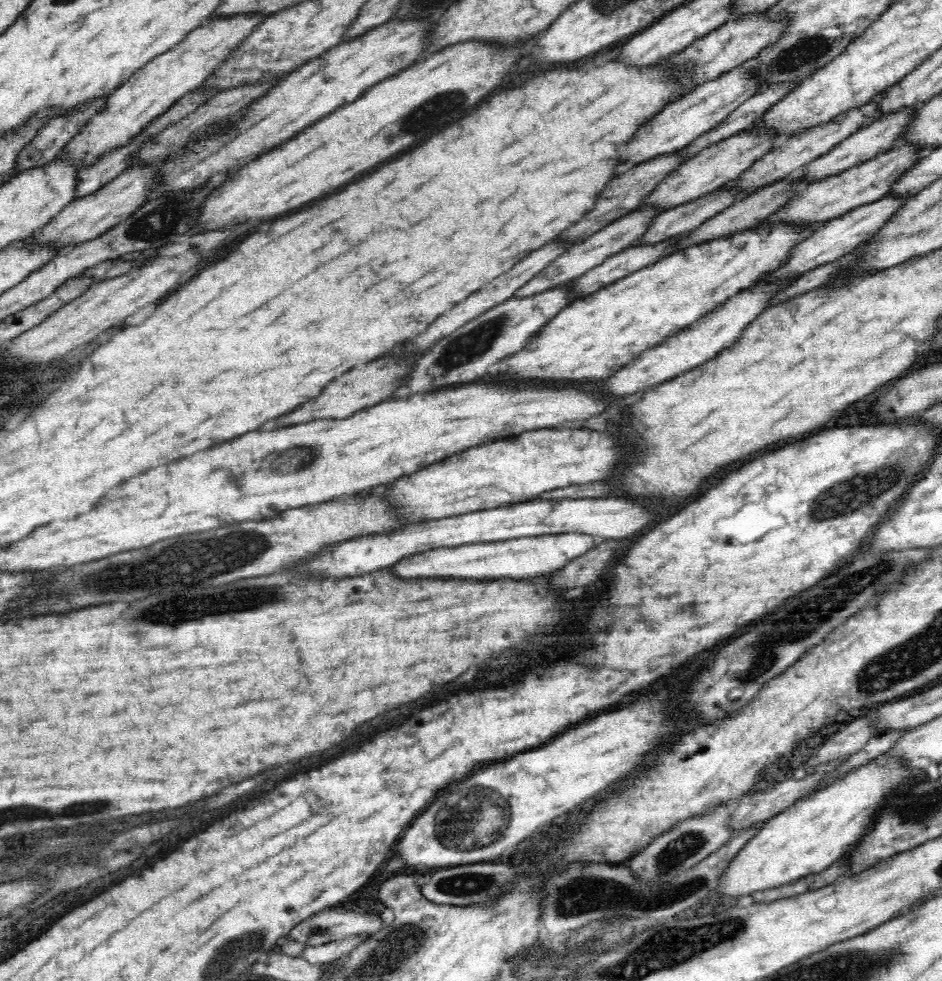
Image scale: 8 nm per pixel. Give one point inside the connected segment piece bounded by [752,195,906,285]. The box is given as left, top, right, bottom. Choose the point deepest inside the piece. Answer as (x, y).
(827, 243)

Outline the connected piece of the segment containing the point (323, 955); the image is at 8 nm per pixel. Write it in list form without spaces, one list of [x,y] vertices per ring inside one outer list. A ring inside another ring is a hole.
[[[368,935],[353,936],[337,941],[327,942],[320,946],[306,946],[306,948],[304,948],[304,952],[302,952],[300,956],[312,964],[328,965],[338,960],[338,958],[346,956],[348,952],[354,950],[356,946],[360,946],[360,944],[368,938]]]

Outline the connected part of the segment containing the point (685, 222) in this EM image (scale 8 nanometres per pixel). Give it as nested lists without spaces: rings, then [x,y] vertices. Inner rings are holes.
[[[727,182],[710,194],[704,194],[692,202],[662,212],[654,218],[653,224],[645,230],[644,236],[632,245],[653,245],[689,233],[737,201],[734,185]]]

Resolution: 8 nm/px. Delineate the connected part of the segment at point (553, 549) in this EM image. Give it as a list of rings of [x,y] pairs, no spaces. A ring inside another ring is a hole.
[[[570,532],[570,534],[550,534],[536,538],[518,538],[506,542],[488,542],[488,544],[466,544],[456,548],[436,548],[420,554],[402,558],[394,566],[394,572],[404,578],[428,578],[428,576],[456,576],[456,578],[526,578],[542,572],[554,572],[564,568],[568,562],[586,554],[596,547],[592,535]]]

